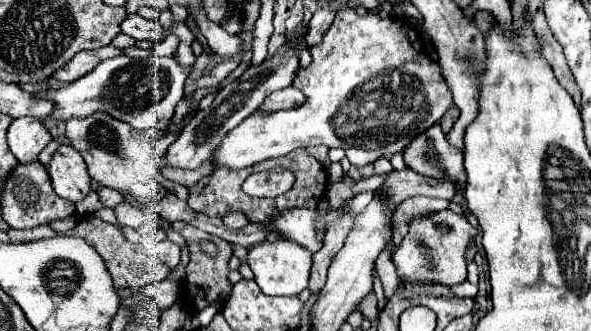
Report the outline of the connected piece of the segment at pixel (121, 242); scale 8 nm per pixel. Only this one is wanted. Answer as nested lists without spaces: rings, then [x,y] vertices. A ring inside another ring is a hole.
[[[93,214],[81,218],[81,222],[77,222],[77,226],[73,230],[67,230],[67,236],[83,238],[89,246],[93,246],[101,254],[101,258],[105,260],[105,266],[107,266],[107,270],[113,278],[115,288],[143,288],[147,284],[165,280],[167,274],[169,274],[169,268],[165,268],[163,262],[149,260],[145,254],[135,252],[131,248],[131,242],[121,234],[121,230],[117,226],[103,222],[101,218],[93,216]]]

